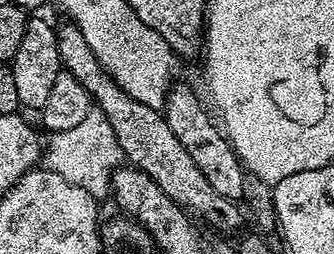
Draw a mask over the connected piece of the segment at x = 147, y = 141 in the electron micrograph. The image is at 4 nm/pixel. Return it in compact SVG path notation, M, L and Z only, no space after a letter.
M66 24L57 33L62 69L72 72L72 76L76 76L76 80L88 88L93 105L108 116L108 124L112 124L112 132L116 132L123 159L134 169L144 171L183 210L194 216L199 214L212 229L241 231L242 214L234 207L237 205L231 199L220 196L212 184L204 180L204 172L196 168L196 160L188 156L188 151L181 146L180 140L176 140L172 128L168 128L165 113L132 100L128 92L120 89L114 77L100 64L100 60L96 60L96 52L88 48L80 28Z

